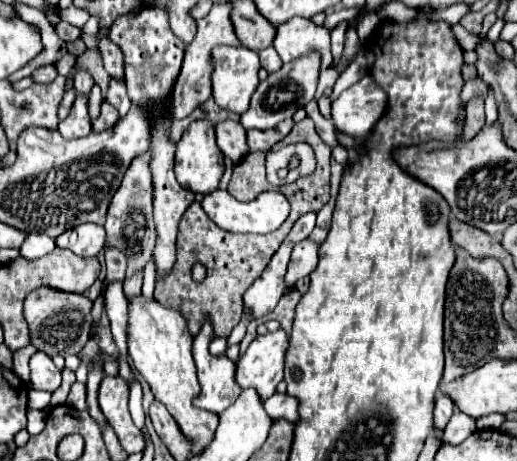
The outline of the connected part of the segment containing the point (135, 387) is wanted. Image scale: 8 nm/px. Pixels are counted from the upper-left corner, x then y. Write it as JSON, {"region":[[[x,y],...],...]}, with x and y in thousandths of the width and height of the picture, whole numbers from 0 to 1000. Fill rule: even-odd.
{"region":[[[259,826],[251,839],[251,896],[255,896],[255,909],[263,913],[263,922],[275,926],[279,922],[279,887],[275,887],[275,839],[267,826]]]}

